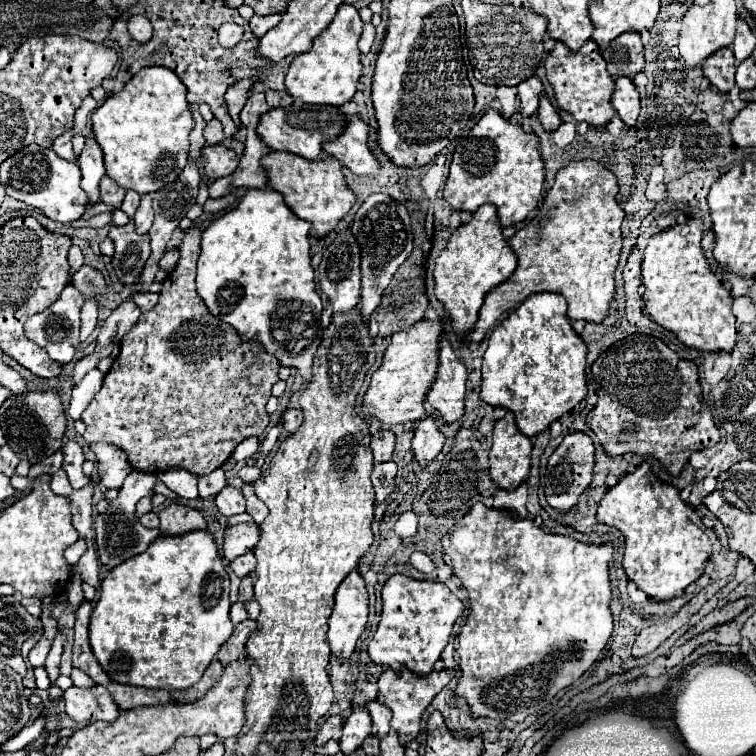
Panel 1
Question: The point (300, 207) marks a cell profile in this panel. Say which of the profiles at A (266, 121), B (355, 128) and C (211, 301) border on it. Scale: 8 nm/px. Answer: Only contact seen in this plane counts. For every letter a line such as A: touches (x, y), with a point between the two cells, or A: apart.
A: touches (297, 154)
B: touches (334, 158)
C: touches (293, 211)

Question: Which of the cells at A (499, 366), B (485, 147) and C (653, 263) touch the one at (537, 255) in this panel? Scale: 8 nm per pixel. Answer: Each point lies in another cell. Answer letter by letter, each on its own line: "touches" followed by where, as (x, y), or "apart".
A: touches (539, 292)
B: touches (534, 209)
C: apart

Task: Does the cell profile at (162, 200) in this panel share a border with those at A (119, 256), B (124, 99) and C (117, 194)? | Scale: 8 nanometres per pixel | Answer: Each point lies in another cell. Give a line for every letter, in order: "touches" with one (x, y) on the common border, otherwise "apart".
A: touches (147, 258)
B: touches (171, 181)
C: apart

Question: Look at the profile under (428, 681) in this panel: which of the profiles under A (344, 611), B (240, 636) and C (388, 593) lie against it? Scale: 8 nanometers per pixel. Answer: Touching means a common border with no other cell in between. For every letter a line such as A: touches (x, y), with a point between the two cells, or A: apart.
A: apart
B: apart
C: touches (409, 670)

